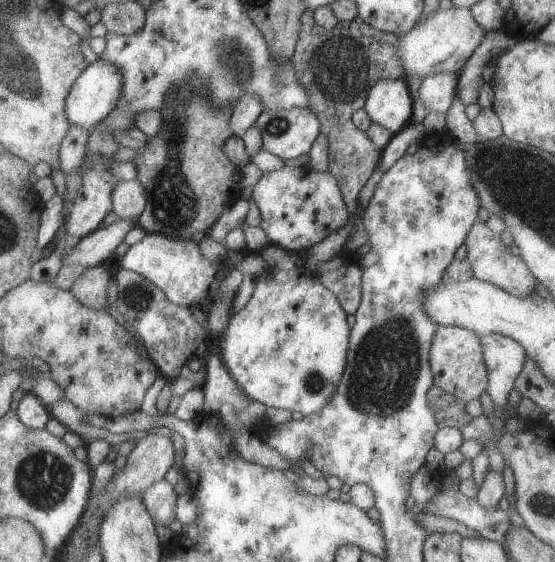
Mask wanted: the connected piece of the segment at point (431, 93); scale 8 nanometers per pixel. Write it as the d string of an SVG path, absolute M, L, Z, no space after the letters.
M436 73L423 79L418 87L418 97L427 113L444 113L452 105L456 99L457 74Z

